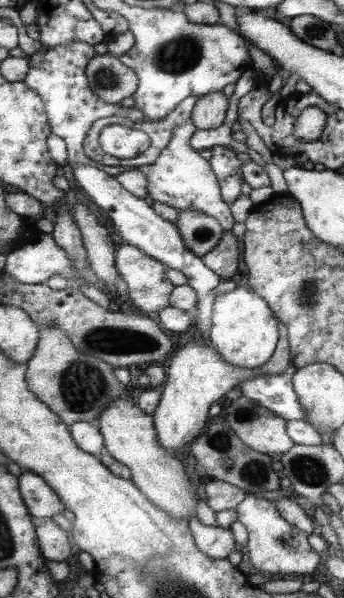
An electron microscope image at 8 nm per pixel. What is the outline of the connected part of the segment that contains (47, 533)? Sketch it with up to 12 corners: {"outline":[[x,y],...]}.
{"outline":[[53,520],[37,528],[49,560],[71,558],[69,534]]}

